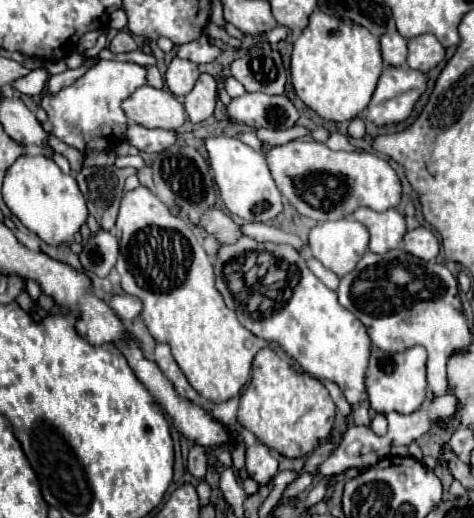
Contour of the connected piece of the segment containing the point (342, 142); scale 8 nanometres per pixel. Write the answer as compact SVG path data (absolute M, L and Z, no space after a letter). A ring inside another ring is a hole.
M333 132L333 134L329 136L327 146L329 146L329 148L333 148L333 150L357 150L357 152L363 152L363 150L355 148L355 146L353 146L345 136L341 136L339 132Z

